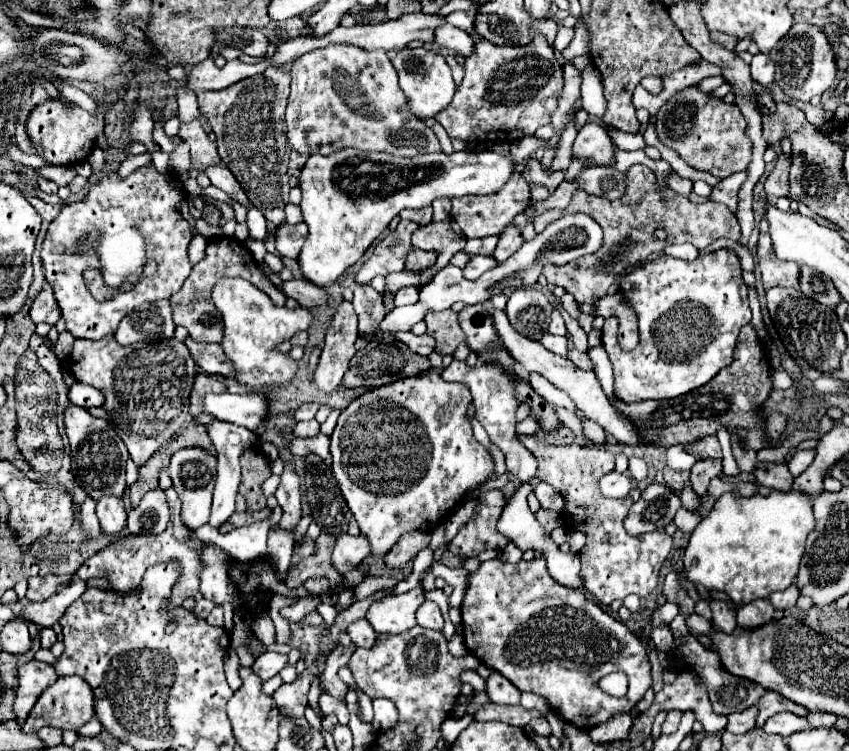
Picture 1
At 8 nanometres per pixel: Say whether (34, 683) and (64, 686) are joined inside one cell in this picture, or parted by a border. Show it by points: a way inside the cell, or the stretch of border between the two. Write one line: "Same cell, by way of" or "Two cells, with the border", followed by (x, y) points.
Two cells, with the border (21, 725), (25, 724), (39, 697), (45, 692), (45, 689), (53, 686), (58, 676)

